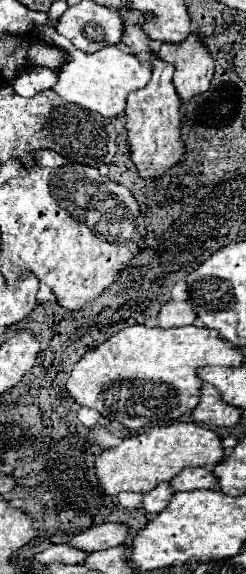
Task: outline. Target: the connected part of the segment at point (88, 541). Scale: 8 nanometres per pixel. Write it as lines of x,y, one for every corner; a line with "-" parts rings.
103,523
103,525
95,525
87,531
81,531
75,537
71,537
71,541
67,545
75,547
79,551
91,553
91,551
123,545
125,539
127,539
127,525
123,525
123,523

